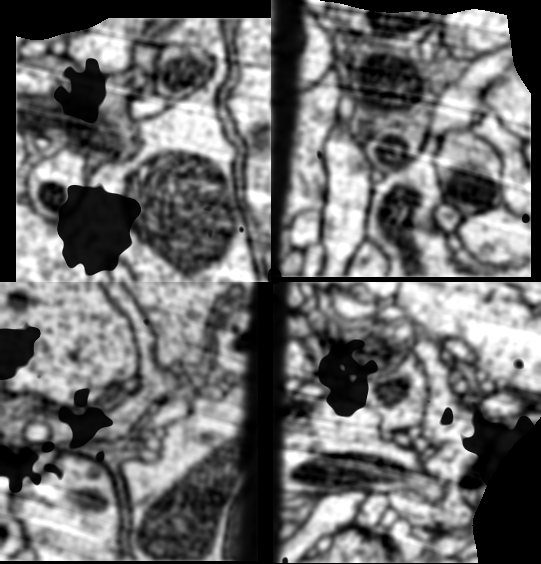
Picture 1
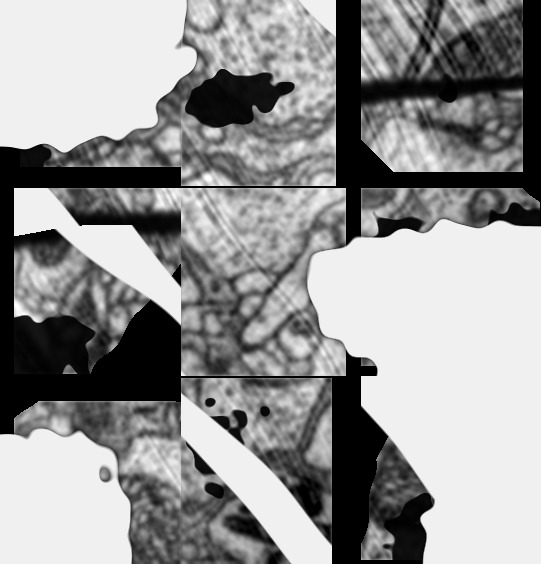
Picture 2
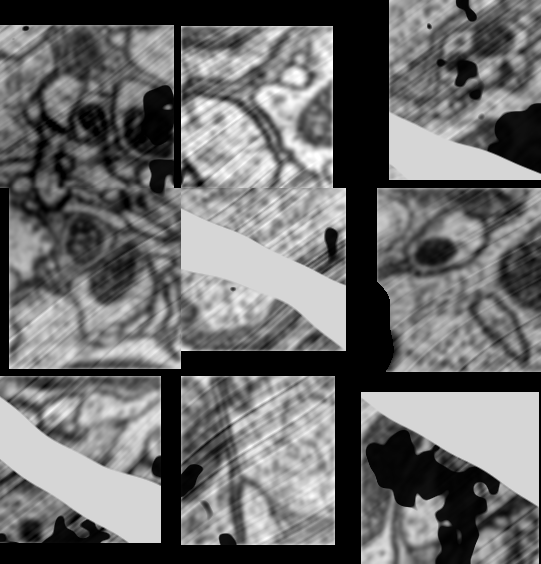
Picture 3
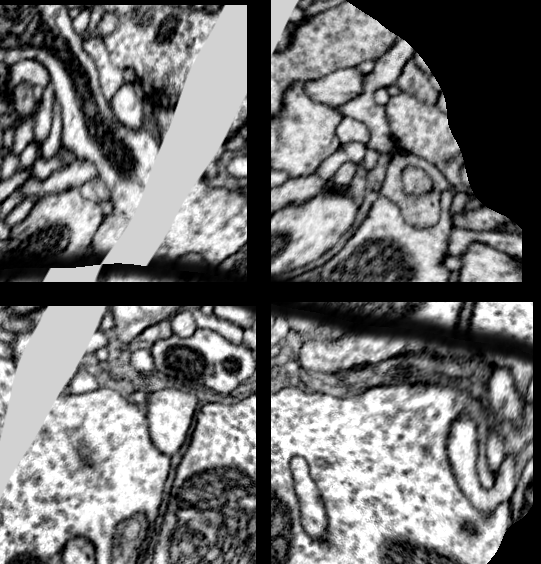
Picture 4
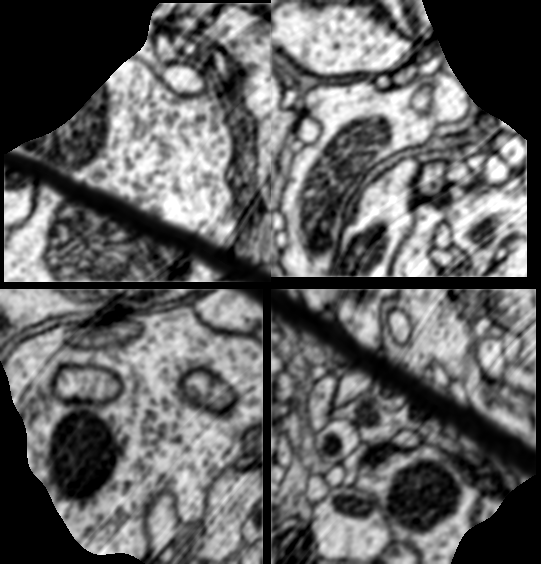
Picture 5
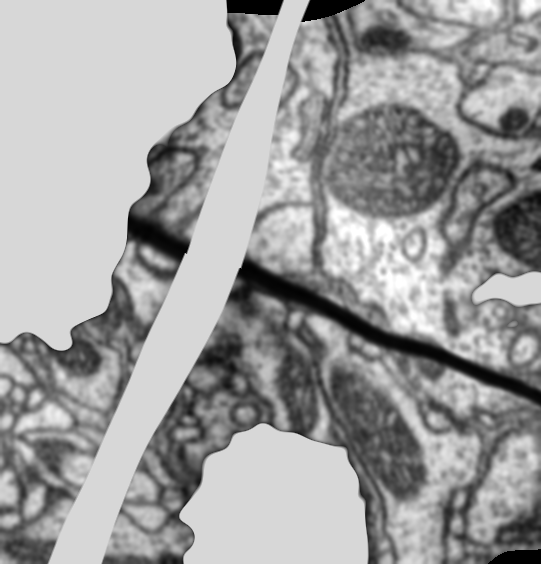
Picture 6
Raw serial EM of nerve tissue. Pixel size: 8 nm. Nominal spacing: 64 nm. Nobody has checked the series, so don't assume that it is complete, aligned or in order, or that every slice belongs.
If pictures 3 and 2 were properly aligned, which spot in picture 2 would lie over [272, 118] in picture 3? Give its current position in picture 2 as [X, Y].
[433, 34]

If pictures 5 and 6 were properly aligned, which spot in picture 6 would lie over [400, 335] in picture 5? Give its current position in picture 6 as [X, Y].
[240, 408]

